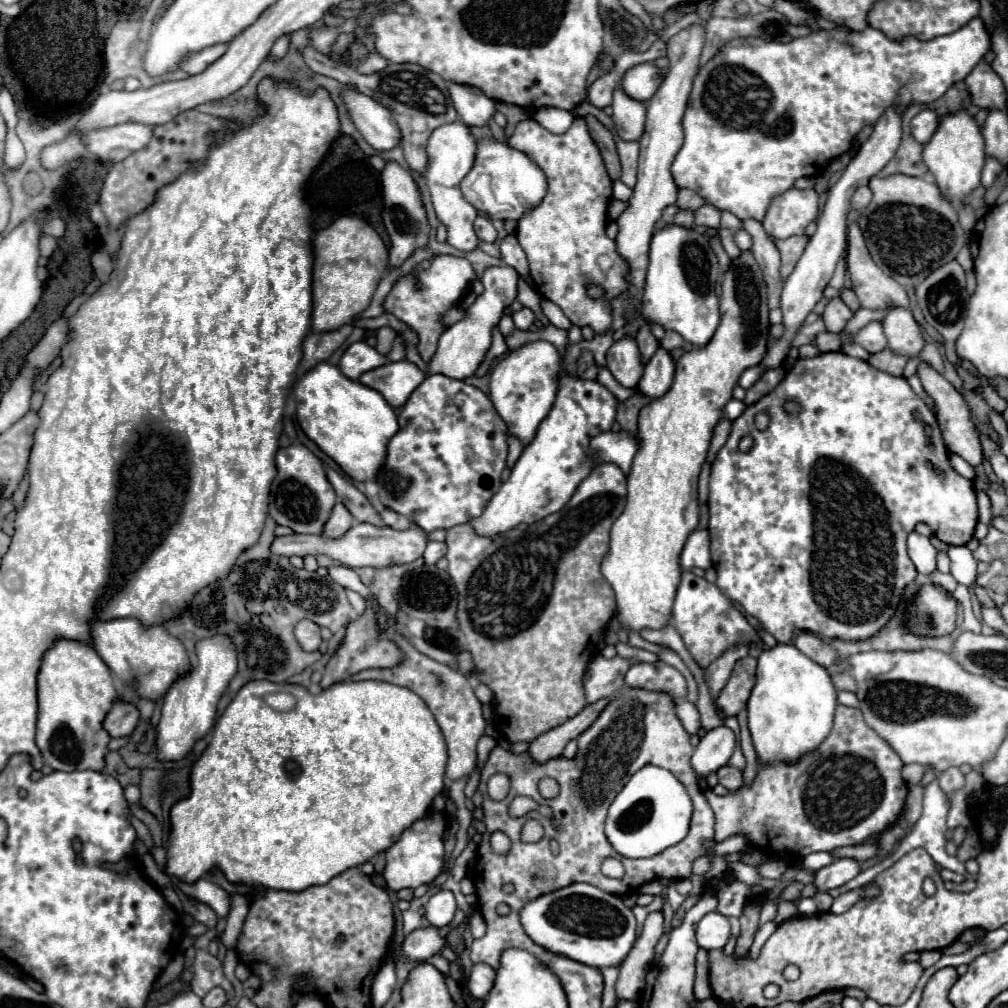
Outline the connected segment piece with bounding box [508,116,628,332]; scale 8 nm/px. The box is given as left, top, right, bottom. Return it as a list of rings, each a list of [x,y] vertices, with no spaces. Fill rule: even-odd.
[[[576,116],[570,130],[560,136],[548,132],[536,120],[522,120],[516,126],[508,144],[512,148],[524,152],[526,156],[530,156],[548,178],[546,196],[542,198],[542,202],[536,208],[526,212],[518,220],[518,230],[516,230],[516,238],[522,246],[522,250],[526,252],[526,258],[530,264],[530,274],[532,274],[536,292],[542,298],[558,304],[572,324],[590,326],[594,332],[606,332],[612,322],[608,300],[626,290],[624,274],[628,268],[626,268],[626,262],[616,254],[616,244],[606,236],[606,212],[608,212],[608,204],[612,200],[612,180],[606,174],[602,156],[588,134],[584,118]],[[588,282],[600,284],[606,290],[606,298],[600,298],[600,300],[588,298],[586,296]]]

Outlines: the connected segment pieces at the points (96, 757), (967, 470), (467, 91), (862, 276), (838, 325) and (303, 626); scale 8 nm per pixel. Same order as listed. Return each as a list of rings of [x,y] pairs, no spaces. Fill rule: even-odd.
[[[60,638],[56,640],[42,656],[42,664],[38,670],[38,724],[36,724],[36,746],[42,752],[42,758],[54,770],[102,770],[104,754],[108,752],[106,744],[110,736],[102,730],[102,720],[106,712],[112,708],[116,698],[114,676],[106,662],[96,654],[96,650],[80,640]]]
[[[950,454],[950,462],[952,462],[952,468],[958,472],[958,474],[962,474],[962,476],[966,476],[966,478],[974,478],[976,474],[974,474],[974,468],[966,462],[966,460],[962,460],[960,456],[956,456],[956,454]]]
[[[452,84],[450,98],[458,112],[458,118],[464,120],[466,126],[486,126],[496,114],[496,102],[484,96],[484,92],[478,88]]]
[[[852,224],[852,230],[848,230],[846,264],[852,280],[852,290],[856,292],[860,306],[872,310],[908,306],[906,290],[896,284],[896,280],[886,276],[870,258],[858,224]]]
[[[836,296],[826,306],[822,318],[824,318],[824,324],[826,324],[828,332],[838,332],[838,330],[842,330],[846,326],[846,322],[850,318],[854,318],[854,312],[840,300],[840,296]]]
[[[300,620],[294,628],[294,636],[296,636],[298,644],[302,646],[302,650],[306,650],[306,652],[318,650],[320,644],[324,642],[320,636],[320,626],[310,620]]]

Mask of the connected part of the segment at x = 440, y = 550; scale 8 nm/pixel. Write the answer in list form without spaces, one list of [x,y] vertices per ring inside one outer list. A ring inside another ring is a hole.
[[[430,542],[430,544],[428,544],[428,548],[426,548],[426,562],[428,562],[428,564],[432,564],[432,562],[440,560],[444,554],[446,554],[446,544]]]

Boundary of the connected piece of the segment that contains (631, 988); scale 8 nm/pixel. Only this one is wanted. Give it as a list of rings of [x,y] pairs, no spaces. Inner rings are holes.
[[[652,912],[648,914],[642,934],[638,936],[634,948],[620,964],[620,976],[616,982],[616,996],[624,1000],[636,1000],[644,990],[644,976],[654,960],[654,948],[664,934],[664,914]]]

